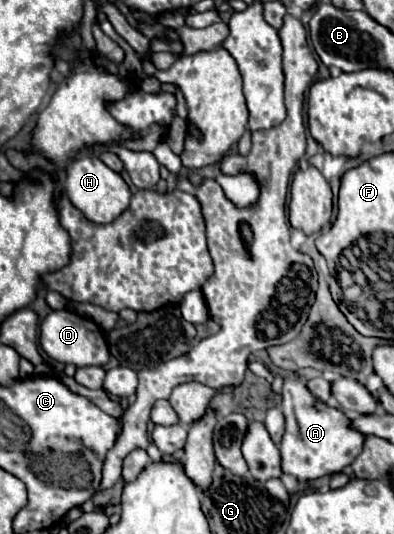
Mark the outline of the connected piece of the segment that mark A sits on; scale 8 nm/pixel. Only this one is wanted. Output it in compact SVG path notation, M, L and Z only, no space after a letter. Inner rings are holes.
M285 377L283 385L283 413L285 413L285 435L279 445L283 459L283 473L297 477L299 481L319 479L343 471L363 449L363 435L349 427L349 417L339 409L325 405L309 393L303 381Z

